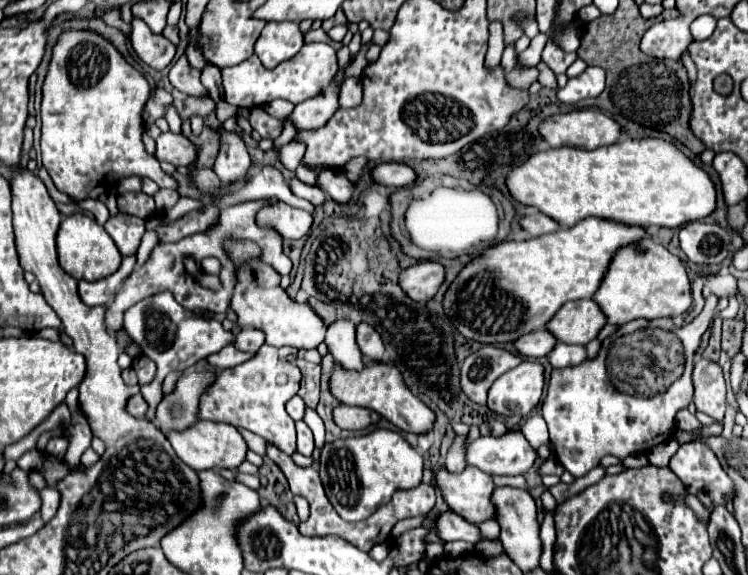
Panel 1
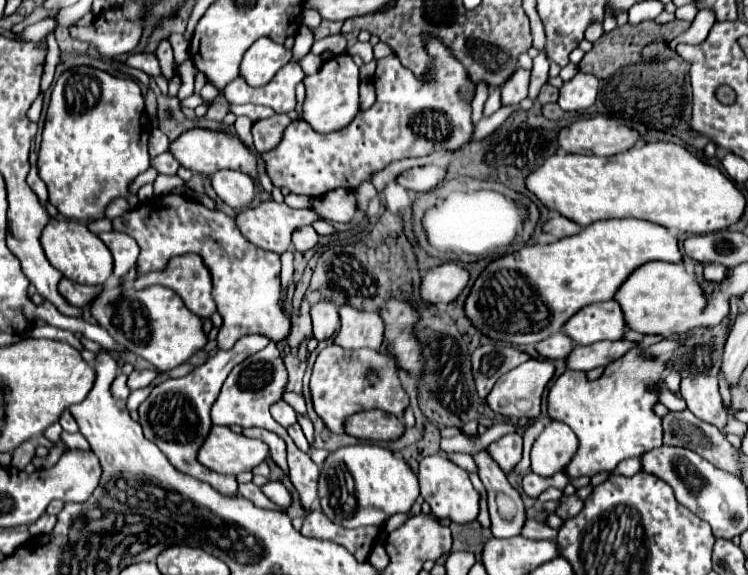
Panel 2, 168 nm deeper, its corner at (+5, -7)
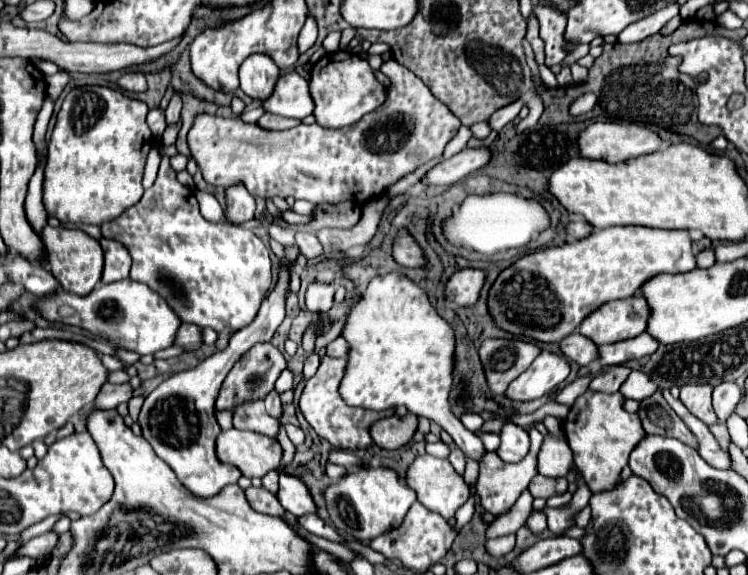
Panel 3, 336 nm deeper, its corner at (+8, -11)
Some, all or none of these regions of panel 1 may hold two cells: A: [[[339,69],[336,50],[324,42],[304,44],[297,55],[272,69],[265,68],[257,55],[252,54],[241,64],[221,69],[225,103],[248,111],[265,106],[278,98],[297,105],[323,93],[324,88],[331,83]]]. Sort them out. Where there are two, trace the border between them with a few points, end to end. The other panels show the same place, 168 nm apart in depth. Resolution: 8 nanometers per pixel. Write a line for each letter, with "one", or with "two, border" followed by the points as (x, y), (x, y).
A: one

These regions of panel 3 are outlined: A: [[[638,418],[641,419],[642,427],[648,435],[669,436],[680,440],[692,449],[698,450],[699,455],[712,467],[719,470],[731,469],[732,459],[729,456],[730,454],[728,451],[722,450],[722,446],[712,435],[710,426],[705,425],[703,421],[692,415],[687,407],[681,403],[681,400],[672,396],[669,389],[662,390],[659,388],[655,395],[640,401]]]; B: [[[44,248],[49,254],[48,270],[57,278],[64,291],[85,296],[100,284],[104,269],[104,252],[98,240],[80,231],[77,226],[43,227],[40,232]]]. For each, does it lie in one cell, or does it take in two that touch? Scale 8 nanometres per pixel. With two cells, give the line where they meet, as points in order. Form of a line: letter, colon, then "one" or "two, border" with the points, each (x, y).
A: two, border (662, 390), (662, 397), (697, 440), (698, 449)
B: one

